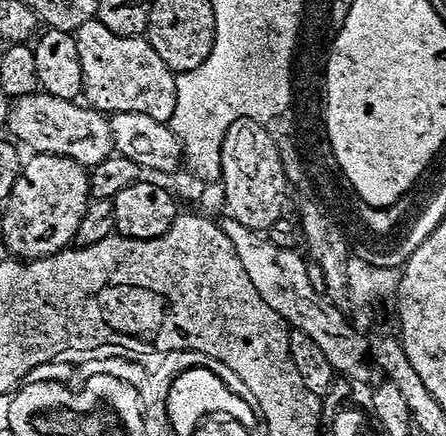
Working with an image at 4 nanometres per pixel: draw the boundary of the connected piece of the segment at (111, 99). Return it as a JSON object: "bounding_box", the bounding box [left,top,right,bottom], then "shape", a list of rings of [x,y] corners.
{"bounding_box":[74,19,176,123],"shape":[[[96,19],[86,21],[74,34],[78,45],[78,61],[82,61],[82,95],[87,106],[103,113],[146,113],[146,117],[154,117],[154,121],[163,123],[171,120],[176,100],[176,75],[164,64],[162,57],[154,53],[147,38],[110,33],[110,29],[106,29],[106,25]]]}

